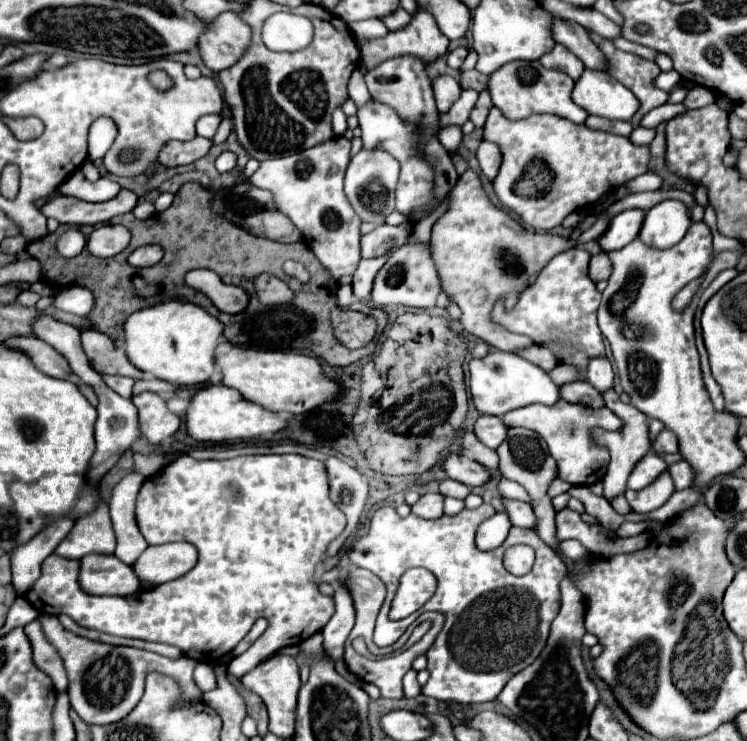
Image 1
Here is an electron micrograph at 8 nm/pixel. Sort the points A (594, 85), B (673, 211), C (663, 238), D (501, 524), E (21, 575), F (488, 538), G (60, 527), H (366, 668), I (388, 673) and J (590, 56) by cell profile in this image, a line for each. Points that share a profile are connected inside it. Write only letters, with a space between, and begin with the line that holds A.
A
B C
D F
E G
H I
J

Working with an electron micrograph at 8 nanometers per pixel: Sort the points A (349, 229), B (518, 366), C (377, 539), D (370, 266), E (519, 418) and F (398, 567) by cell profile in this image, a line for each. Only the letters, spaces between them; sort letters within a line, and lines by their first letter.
A
B
C F
D
E

